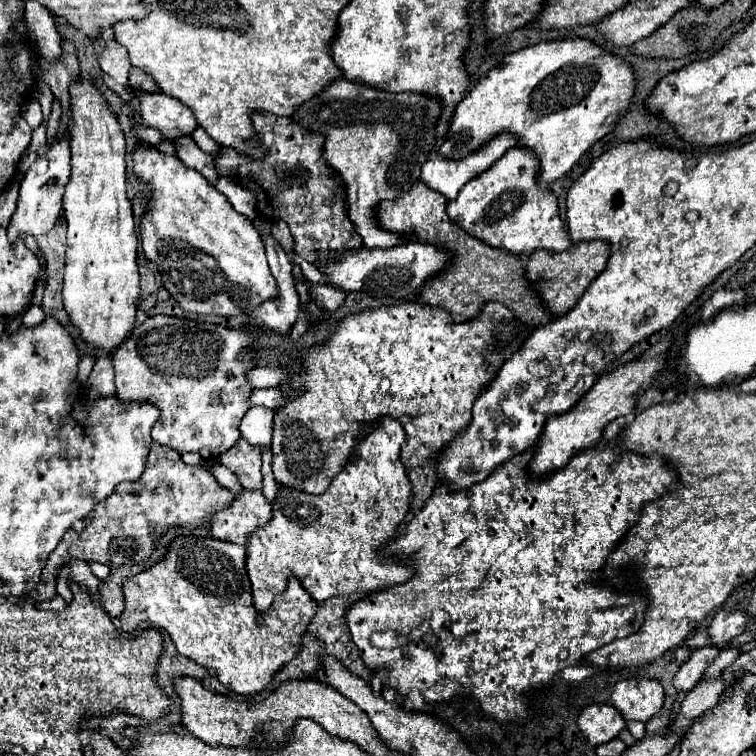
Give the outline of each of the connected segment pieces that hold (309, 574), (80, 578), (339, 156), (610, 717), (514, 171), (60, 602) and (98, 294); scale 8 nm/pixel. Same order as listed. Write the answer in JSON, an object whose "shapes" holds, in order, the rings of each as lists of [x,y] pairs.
{"shapes":[[[[391,416],[379,418],[375,424],[367,424],[363,428],[365,434],[355,442],[355,448],[347,464],[343,466],[343,472],[333,478],[323,494],[315,496],[289,486],[279,486],[277,496],[271,502],[271,520],[247,536],[245,570],[251,580],[255,610],[267,610],[273,598],[285,590],[287,578],[291,576],[297,576],[311,598],[321,602],[339,594],[377,592],[393,584],[401,584],[413,574],[411,566],[401,566],[377,552],[377,548],[395,534],[395,528],[407,514],[407,506],[411,502],[407,468],[399,458],[399,448],[405,442],[405,434],[401,430],[401,424]]],[[[71,560],[71,562],[65,564],[63,570],[67,570],[69,580],[75,580],[77,584],[85,586],[91,596],[97,594],[97,590],[99,590],[99,580],[91,574],[91,568],[89,568],[87,562],[83,562],[83,560]]],[[[345,78],[333,80],[323,92],[303,102],[291,120],[301,128],[323,134],[323,158],[335,168],[347,188],[349,218],[367,248],[387,248],[405,242],[401,236],[379,230],[371,214],[381,200],[397,198],[419,180],[419,166],[427,160],[435,142],[435,122],[439,102],[419,94],[385,94],[365,84],[353,84]]],[[[593,704],[585,708],[579,714],[577,724],[591,746],[599,746],[613,740],[625,728],[625,720],[611,704]]],[[[511,148],[483,174],[469,180],[459,196],[447,202],[449,218],[467,234],[511,254],[533,254],[535,250],[561,252],[571,246],[557,212],[557,198],[535,186],[535,158],[525,150]]],[[[56,595],[52,600],[48,602],[36,603],[36,606],[37,608],[41,608],[43,610],[53,610],[60,613],[65,609],[67,603],[60,595]]],[[[77,80],[71,84],[71,182],[63,194],[63,216],[67,220],[67,260],[63,302],[71,322],[79,328],[83,340],[97,348],[115,350],[129,336],[135,320],[135,300],[139,296],[137,272],[137,236],[127,198],[125,176],[125,136],[115,114],[107,108],[105,98],[95,90],[93,82]]]]}

